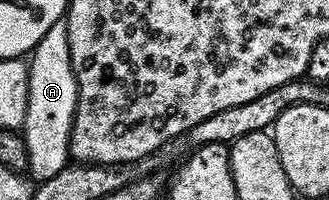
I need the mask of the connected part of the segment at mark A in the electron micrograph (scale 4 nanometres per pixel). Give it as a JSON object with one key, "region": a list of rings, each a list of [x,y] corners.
{"region":[[[59,19],[48,28],[48,32],[34,46],[28,58],[29,96],[26,105],[25,120],[20,133],[24,137],[27,150],[27,171],[34,176],[35,183],[43,182],[56,176],[69,163],[71,124],[74,122],[75,106],[78,103],[78,85],[68,52],[68,34],[65,19]]]}

